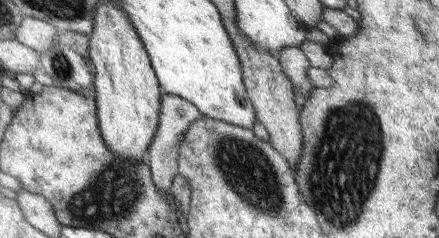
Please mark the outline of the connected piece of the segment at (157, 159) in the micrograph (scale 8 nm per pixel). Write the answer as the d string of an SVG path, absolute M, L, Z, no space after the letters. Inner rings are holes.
M165 90L162 91L162 110L158 133L155 136L154 143L150 145L149 151L146 152L146 158L143 158L142 162L150 166L158 188L161 188L163 196L167 196L167 200L172 200L172 202L175 201L172 196L173 179L179 174L179 149L183 145L183 138L189 126L203 116L192 103L183 100L179 96L167 94Z

